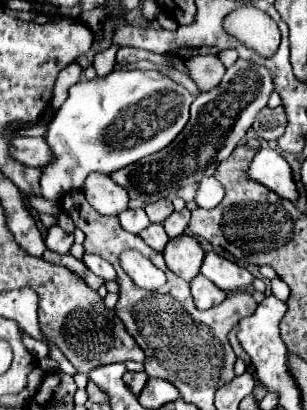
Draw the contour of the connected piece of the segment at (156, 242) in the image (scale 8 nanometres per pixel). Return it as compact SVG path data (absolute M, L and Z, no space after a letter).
M151 224L151 226L149 226L147 230L143 230L139 236L145 240L147 246L151 246L151 248L157 250L157 252L161 252L161 250L165 248L165 244L169 242L169 236L167 236L163 224Z

